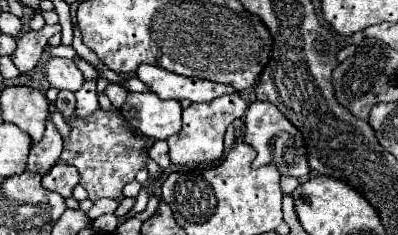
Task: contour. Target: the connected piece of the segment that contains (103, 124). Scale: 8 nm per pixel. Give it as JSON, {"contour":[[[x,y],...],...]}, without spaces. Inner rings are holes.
{"contour":[[[60,90],[55,107],[71,127],[69,137],[63,137],[63,153],[59,161],[77,167],[79,177],[81,177],[79,185],[87,189],[91,201],[97,201],[103,197],[121,199],[123,187],[135,181],[137,171],[147,167],[149,157],[147,157],[145,137],[133,131],[133,127],[127,125],[127,121],[119,115],[115,107],[111,111],[105,111],[99,107],[87,119],[77,117],[75,115],[75,95],[71,91]]]}

